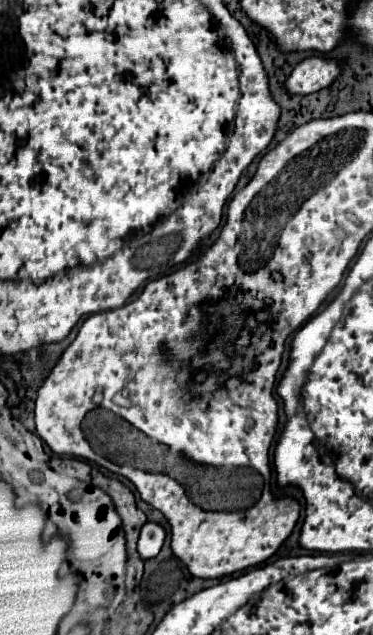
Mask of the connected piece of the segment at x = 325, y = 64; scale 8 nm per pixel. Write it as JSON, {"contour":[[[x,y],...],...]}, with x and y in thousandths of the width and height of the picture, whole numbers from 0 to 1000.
{"contour":[[[826,90],[804,96],[783,118],[761,128],[761,140],[777,150],[826,150],[879,137],[912,115],[912,106],[895,93]]]}

